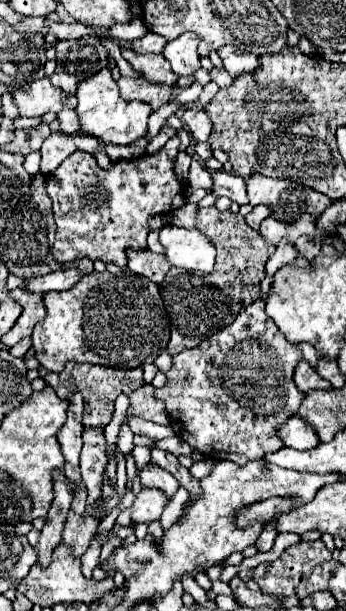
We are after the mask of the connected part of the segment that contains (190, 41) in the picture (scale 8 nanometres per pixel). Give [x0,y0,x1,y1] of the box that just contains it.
[162,32,200,76]

